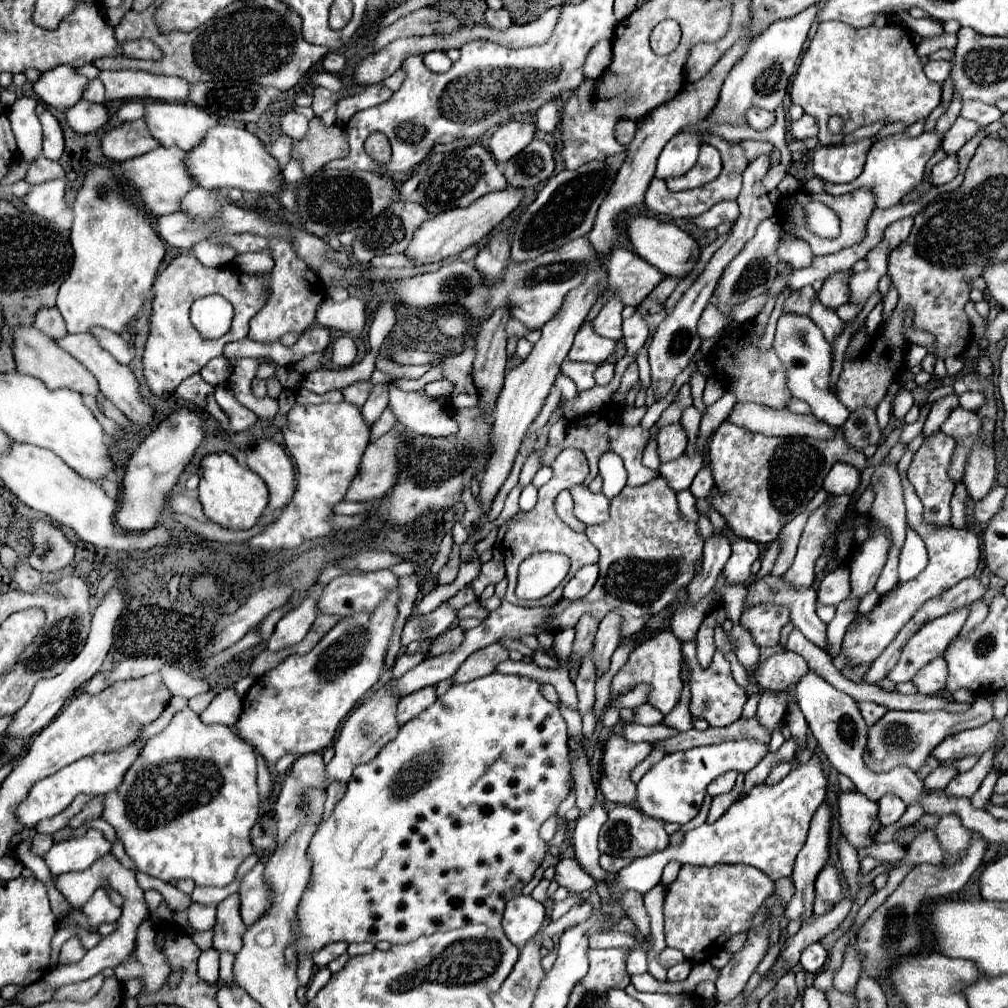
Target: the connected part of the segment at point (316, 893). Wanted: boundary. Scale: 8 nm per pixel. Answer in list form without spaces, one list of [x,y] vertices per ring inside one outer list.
[[[490,673],[476,681],[450,687],[432,707],[400,727],[398,735],[388,741],[380,753],[370,761],[354,769],[346,795],[336,805],[332,817],[326,823],[320,823],[318,831],[312,837],[308,855],[312,857],[312,889],[302,895],[298,905],[298,929],[300,937],[292,949],[288,949],[288,959],[296,955],[312,955],[316,949],[332,941],[346,943],[410,943],[420,935],[432,935],[438,931],[450,931],[464,927],[466,923],[482,923],[488,927],[500,927],[502,913],[506,903],[520,895],[522,889],[530,883],[534,871],[544,861],[548,845],[538,837],[540,825],[552,817],[558,805],[570,795],[570,755],[568,755],[568,735],[566,721],[560,715],[558,705],[544,699],[540,685],[522,675],[502,675]]]

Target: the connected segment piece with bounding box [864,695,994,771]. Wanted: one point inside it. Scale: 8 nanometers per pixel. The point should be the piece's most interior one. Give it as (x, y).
(907, 738)

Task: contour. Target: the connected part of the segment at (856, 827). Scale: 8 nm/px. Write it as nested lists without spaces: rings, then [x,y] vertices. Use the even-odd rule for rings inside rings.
[[[846,791],[838,795],[838,821],[842,835],[856,849],[872,845],[872,837],[880,829],[876,803],[864,797],[860,791]]]

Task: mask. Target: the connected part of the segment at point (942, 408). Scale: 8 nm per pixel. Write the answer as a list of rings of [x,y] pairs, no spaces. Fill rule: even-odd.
[[[950,393],[950,395],[944,395],[942,399],[938,399],[930,413],[928,413],[928,419],[924,423],[924,435],[928,437],[928,433],[934,433],[940,429],[940,425],[946,421],[948,413],[952,413],[952,409],[958,407],[958,395],[956,393]]]

